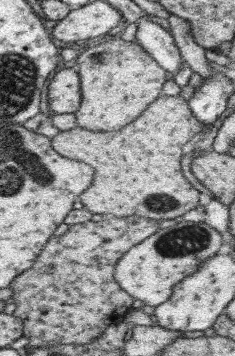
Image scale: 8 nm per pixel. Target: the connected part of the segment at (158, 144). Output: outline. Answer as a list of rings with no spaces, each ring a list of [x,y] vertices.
[[[158,96],[146,110],[130,124],[126,124],[122,130],[116,132],[86,132],[78,126],[66,131],[60,131],[50,138],[50,144],[54,152],[70,160],[80,160],[88,164],[94,170],[94,180],[90,188],[86,188],[80,194],[82,206],[91,214],[102,216],[144,216],[150,220],[174,220],[182,218],[182,215],[202,201],[200,193],[194,189],[180,172],[180,156],[182,146],[188,142],[194,134],[202,131],[204,125],[192,116],[187,102],[176,96]]]

